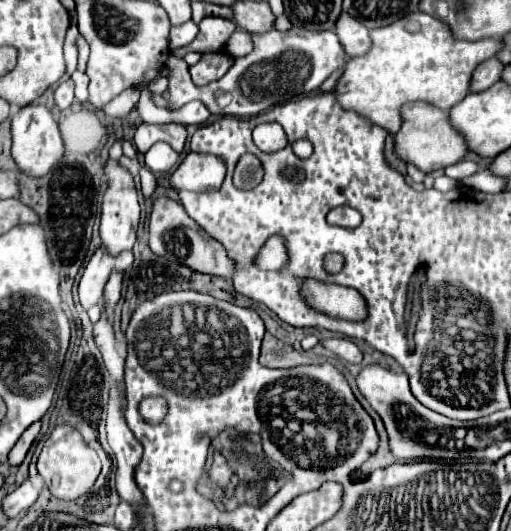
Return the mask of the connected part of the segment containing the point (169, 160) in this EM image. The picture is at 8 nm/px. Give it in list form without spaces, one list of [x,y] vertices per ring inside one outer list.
[[[156,142],[146,154],[146,166],[154,172],[154,174],[164,174],[164,172],[172,172],[178,166],[180,154],[166,142]]]

